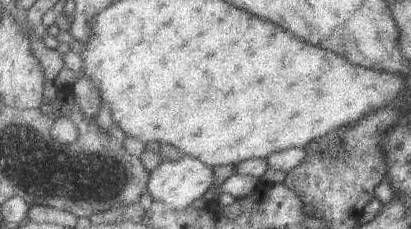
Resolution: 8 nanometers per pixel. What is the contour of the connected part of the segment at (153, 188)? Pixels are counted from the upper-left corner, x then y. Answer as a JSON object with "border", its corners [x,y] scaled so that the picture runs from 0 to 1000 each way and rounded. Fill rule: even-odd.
{"border":[[[448,672],[438,703],[401,699],[372,747],[363,843],[375,878],[414,886],[423,913],[457,913],[526,795],[523,729]]]}

